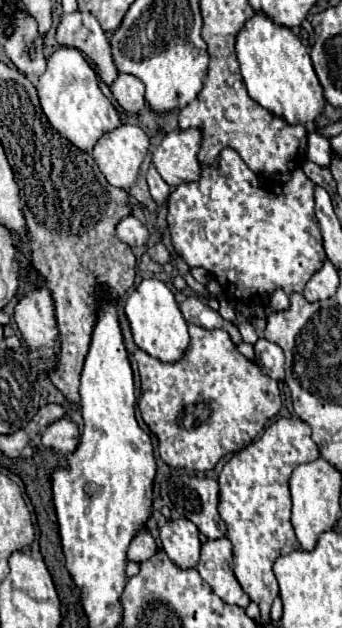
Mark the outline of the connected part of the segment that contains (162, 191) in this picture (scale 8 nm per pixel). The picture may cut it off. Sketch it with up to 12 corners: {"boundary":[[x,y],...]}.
{"boundary":[[150,166],[146,180],[156,204],[166,204],[170,186]]}

